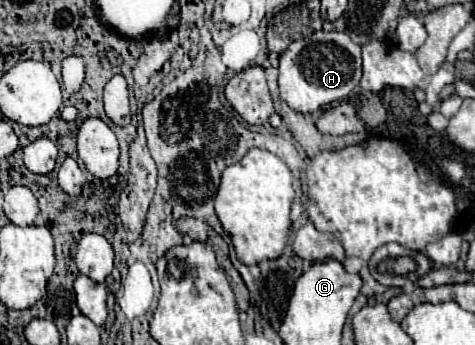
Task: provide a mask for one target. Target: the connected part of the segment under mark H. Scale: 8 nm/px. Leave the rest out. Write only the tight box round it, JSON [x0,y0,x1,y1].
[280,31,362,113]

